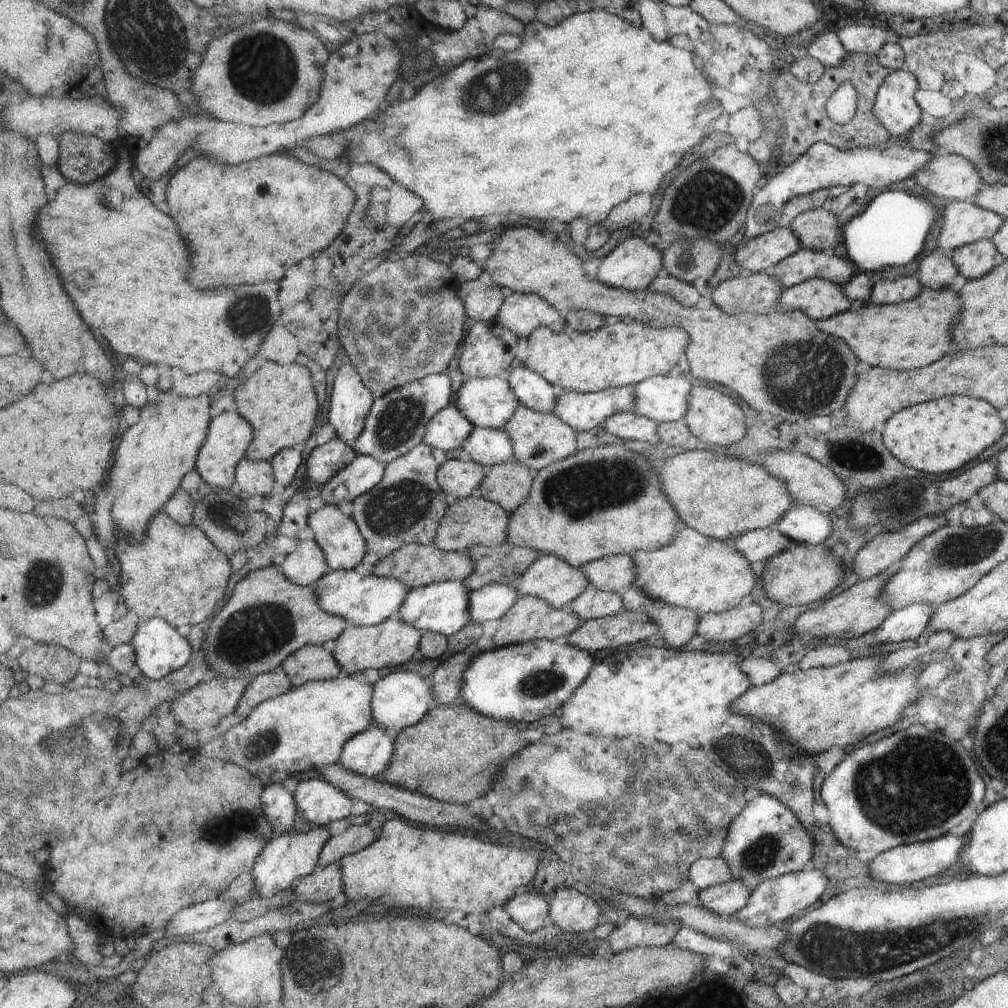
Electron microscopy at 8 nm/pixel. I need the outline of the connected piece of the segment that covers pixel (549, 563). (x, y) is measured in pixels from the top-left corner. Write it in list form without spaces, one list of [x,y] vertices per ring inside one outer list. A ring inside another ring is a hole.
[[[543,555],[517,580],[515,590],[518,590],[521,597],[531,595],[546,600],[553,608],[563,609],[567,608],[578,596],[581,596],[589,584],[590,580],[581,568],[575,568],[561,557]]]

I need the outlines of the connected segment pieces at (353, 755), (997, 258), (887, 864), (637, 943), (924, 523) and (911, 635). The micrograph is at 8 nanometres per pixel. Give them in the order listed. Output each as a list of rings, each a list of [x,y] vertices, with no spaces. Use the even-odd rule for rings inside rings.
[[[371,727],[345,743],[337,763],[370,779],[379,778],[395,755],[395,736],[382,727]]]
[[[981,239],[952,250],[952,263],[965,279],[978,279],[1004,261],[989,239]]]
[[[943,835],[928,841],[890,848],[885,852],[870,855],[866,862],[868,875],[877,882],[897,884],[901,887],[913,884],[913,882],[920,882],[925,878],[931,878],[931,876],[935,876],[939,872],[952,872],[953,870],[949,870],[949,868],[956,868],[963,843],[963,836]]]
[[[631,915],[621,927],[615,927],[605,943],[610,946],[613,954],[637,947],[667,947],[681,929],[678,924],[659,924],[652,919],[644,921]]]
[[[934,515],[918,518],[890,533],[878,533],[854,554],[850,569],[859,581],[890,570],[894,563],[904,557],[922,536],[945,524],[943,516]]]
[[[915,603],[891,611],[883,622],[872,630],[874,636],[872,644],[916,639],[923,634],[932,610],[933,606]]]

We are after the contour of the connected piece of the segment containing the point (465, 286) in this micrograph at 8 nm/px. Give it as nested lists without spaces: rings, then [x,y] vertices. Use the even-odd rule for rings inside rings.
[[[485,274],[474,281],[459,283],[457,292],[472,323],[497,318],[505,299],[510,294],[509,290]]]

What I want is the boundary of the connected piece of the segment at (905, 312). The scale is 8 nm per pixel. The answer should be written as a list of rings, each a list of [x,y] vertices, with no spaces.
[[[949,288],[925,290],[917,298],[890,305],[864,304],[854,312],[848,310],[835,316],[815,320],[816,327],[843,340],[859,362],[881,368],[909,370],[919,366],[929,366],[945,354],[957,352],[959,348],[951,344],[949,326],[957,320],[962,311],[957,294]]]

